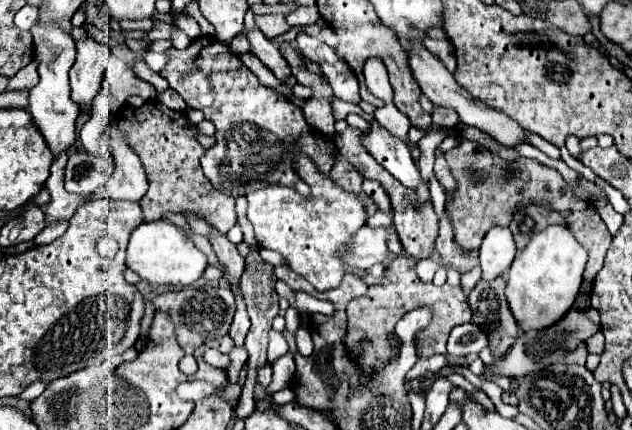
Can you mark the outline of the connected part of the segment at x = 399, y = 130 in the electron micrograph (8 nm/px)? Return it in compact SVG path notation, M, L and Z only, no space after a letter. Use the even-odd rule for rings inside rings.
M386 103L382 109L376 109L374 117L376 117L378 125L382 125L382 127L388 129L388 133L394 133L396 137L404 139L410 149L416 147L416 145L408 139L408 131L410 131L410 127L412 127L410 119L408 119L404 113L400 113L392 103Z

